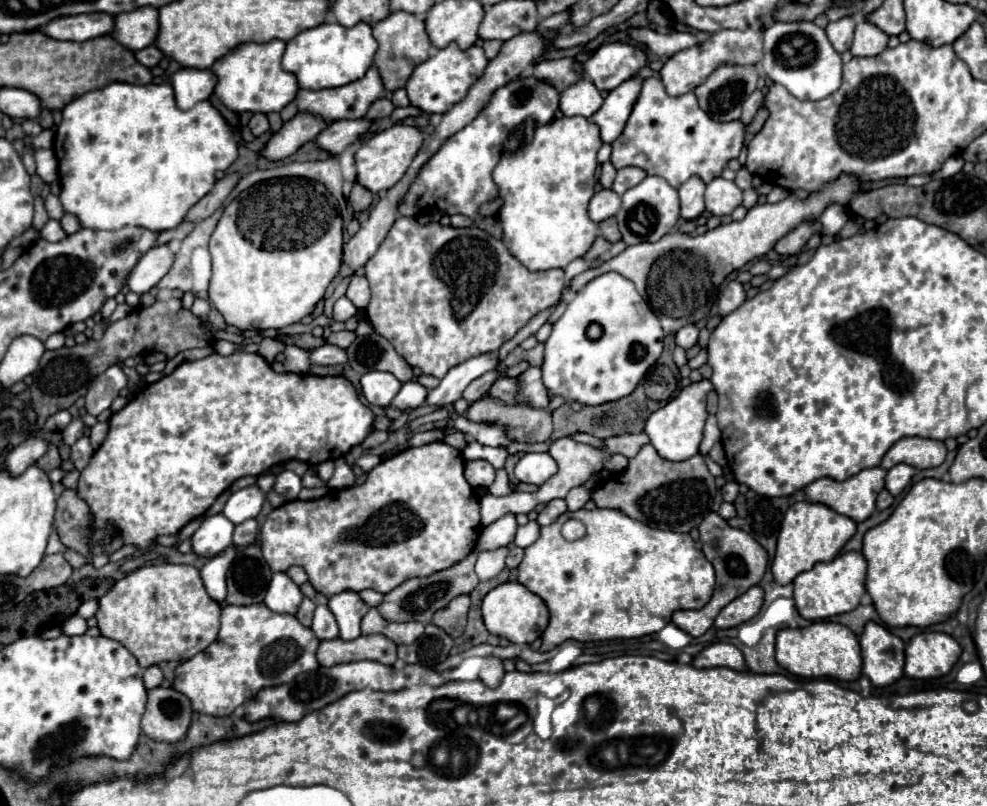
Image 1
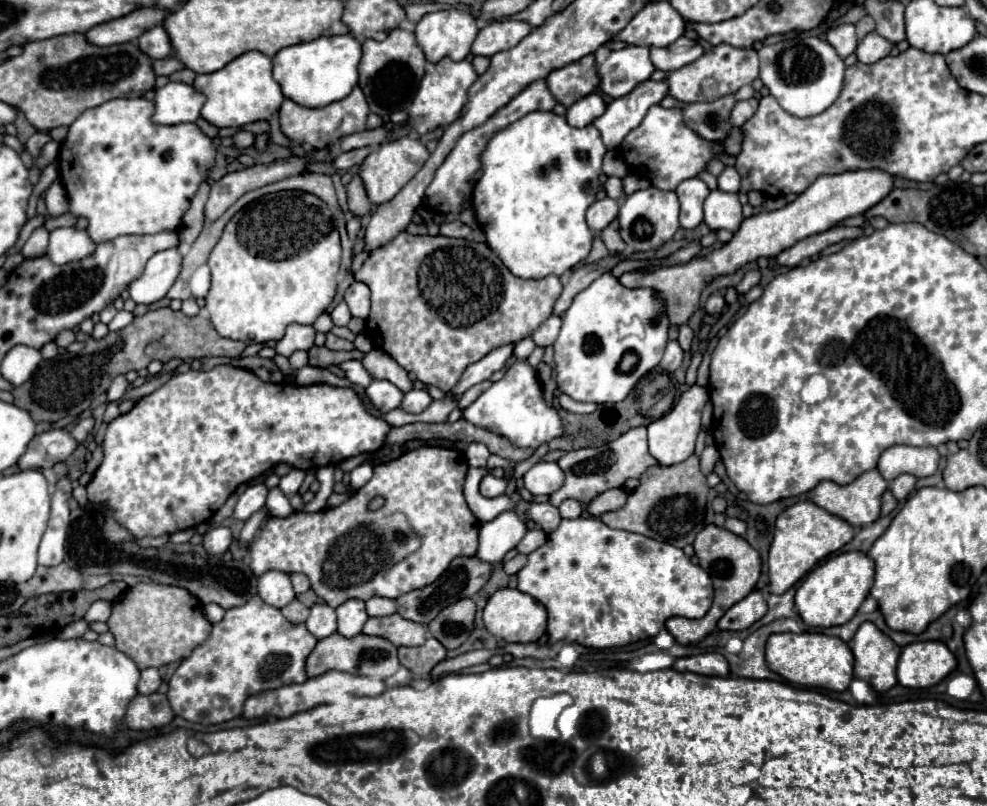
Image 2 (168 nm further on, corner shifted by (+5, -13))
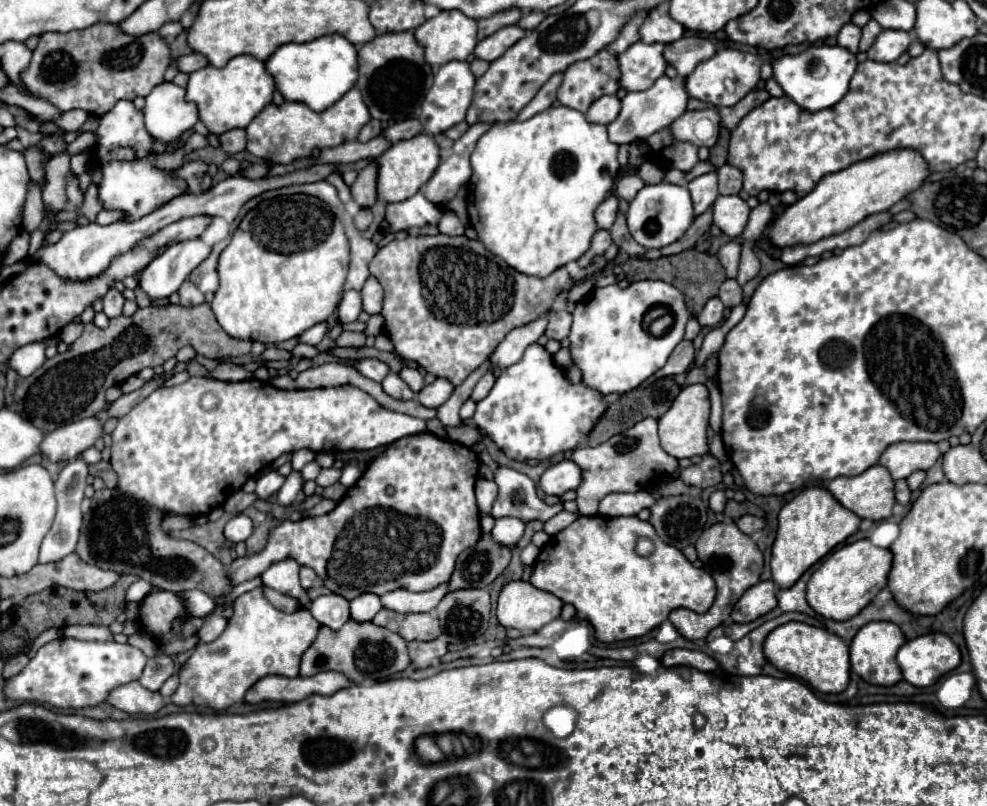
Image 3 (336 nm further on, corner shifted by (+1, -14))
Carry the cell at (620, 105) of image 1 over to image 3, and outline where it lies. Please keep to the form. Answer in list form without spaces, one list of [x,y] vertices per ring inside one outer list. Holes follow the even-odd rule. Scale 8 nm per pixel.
[[[661,76],[651,88],[643,92],[627,92],[625,98],[621,100],[621,112],[619,116],[607,124],[609,130],[609,140],[613,144],[633,144],[639,140],[645,140],[647,136],[655,134],[657,130],[669,126],[675,118],[679,118],[685,112],[689,96],[685,94],[683,86],[667,76]]]

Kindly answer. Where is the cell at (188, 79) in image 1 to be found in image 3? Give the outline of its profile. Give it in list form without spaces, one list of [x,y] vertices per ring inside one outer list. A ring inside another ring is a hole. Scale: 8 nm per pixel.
[[[173,82],[155,86],[145,98],[143,112],[147,132],[161,142],[181,138],[187,130],[193,130],[199,120],[197,104],[185,100],[185,88]]]

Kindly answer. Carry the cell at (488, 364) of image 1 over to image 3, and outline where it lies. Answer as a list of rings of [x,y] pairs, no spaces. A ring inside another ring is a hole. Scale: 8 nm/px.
[[[543,316],[543,318],[537,318],[537,320],[521,326],[521,328],[511,330],[505,336],[505,340],[493,350],[493,354],[489,358],[491,360],[491,368],[499,366],[501,370],[505,370],[511,364],[519,362],[521,356],[523,356],[523,352],[525,352],[525,348],[529,344],[537,342],[537,338],[545,332],[545,326],[547,326],[547,318]]]

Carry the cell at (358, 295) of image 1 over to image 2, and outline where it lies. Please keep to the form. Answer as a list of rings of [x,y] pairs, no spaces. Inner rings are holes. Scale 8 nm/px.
[[[353,281],[349,285],[349,289],[345,291],[345,303],[349,305],[351,309],[351,315],[353,317],[363,317],[367,319],[369,317],[369,287],[361,281]]]

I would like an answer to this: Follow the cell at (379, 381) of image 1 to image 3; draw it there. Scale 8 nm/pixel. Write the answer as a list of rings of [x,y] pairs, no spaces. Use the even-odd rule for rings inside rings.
[[[397,374],[385,376],[381,386],[383,386],[385,394],[389,394],[395,400],[413,400],[415,398],[415,392],[411,392],[409,386],[405,386],[405,382]]]

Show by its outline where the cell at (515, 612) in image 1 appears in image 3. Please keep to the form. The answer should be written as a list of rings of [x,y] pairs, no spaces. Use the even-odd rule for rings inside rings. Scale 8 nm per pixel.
[[[517,580],[503,586],[497,600],[497,620],[503,628],[537,632],[561,614],[563,602],[529,582]]]

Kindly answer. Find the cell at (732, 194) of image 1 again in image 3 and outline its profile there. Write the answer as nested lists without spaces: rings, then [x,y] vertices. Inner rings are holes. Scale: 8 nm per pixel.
[[[719,196],[713,204],[713,224],[719,226],[727,236],[741,236],[751,208],[739,196]]]

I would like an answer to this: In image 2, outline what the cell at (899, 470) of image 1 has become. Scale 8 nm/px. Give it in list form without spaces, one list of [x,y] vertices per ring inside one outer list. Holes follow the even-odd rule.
[[[899,475],[897,479],[893,479],[889,483],[889,489],[893,491],[897,501],[905,501],[909,497],[909,493],[915,489],[915,477],[913,475]]]

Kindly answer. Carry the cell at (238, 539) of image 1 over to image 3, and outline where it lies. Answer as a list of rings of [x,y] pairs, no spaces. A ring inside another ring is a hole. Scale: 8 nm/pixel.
[[[291,472],[291,474],[287,476],[285,484],[281,486],[281,490],[277,492],[277,498],[275,498],[273,504],[277,504],[277,506],[289,506],[289,504],[295,500],[295,496],[299,494],[301,486],[303,486],[301,474],[299,474],[299,472]]]

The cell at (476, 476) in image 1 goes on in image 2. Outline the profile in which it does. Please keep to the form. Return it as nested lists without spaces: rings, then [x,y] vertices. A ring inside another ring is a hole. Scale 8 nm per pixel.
[[[489,473],[481,479],[481,485],[479,485],[479,491],[483,497],[499,497],[501,493],[505,493],[505,489],[507,489],[507,479],[505,477],[497,479]]]

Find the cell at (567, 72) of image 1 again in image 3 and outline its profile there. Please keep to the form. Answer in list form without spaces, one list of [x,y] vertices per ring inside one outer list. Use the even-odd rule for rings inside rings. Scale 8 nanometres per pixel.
[[[607,50],[597,52],[589,60],[571,64],[563,72],[563,82],[557,90],[557,100],[573,110],[587,112],[593,100],[615,94],[619,90],[617,58]]]

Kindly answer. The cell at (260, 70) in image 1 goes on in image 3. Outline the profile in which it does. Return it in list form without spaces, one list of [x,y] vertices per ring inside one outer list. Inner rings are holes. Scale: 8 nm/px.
[[[235,56],[225,68],[205,66],[189,74],[187,98],[199,106],[199,118],[213,134],[223,134],[233,128],[247,128],[249,122],[273,102],[275,80],[267,72],[265,62],[253,56]]]

